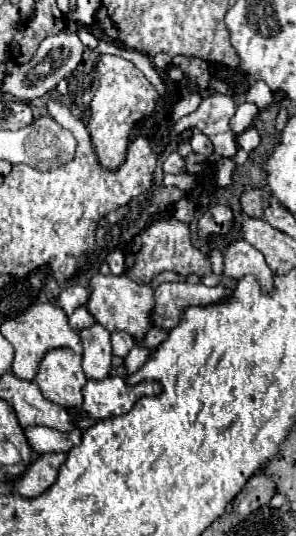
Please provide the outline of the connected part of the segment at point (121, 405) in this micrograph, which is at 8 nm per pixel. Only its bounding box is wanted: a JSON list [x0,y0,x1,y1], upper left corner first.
[67,376,161,430]

